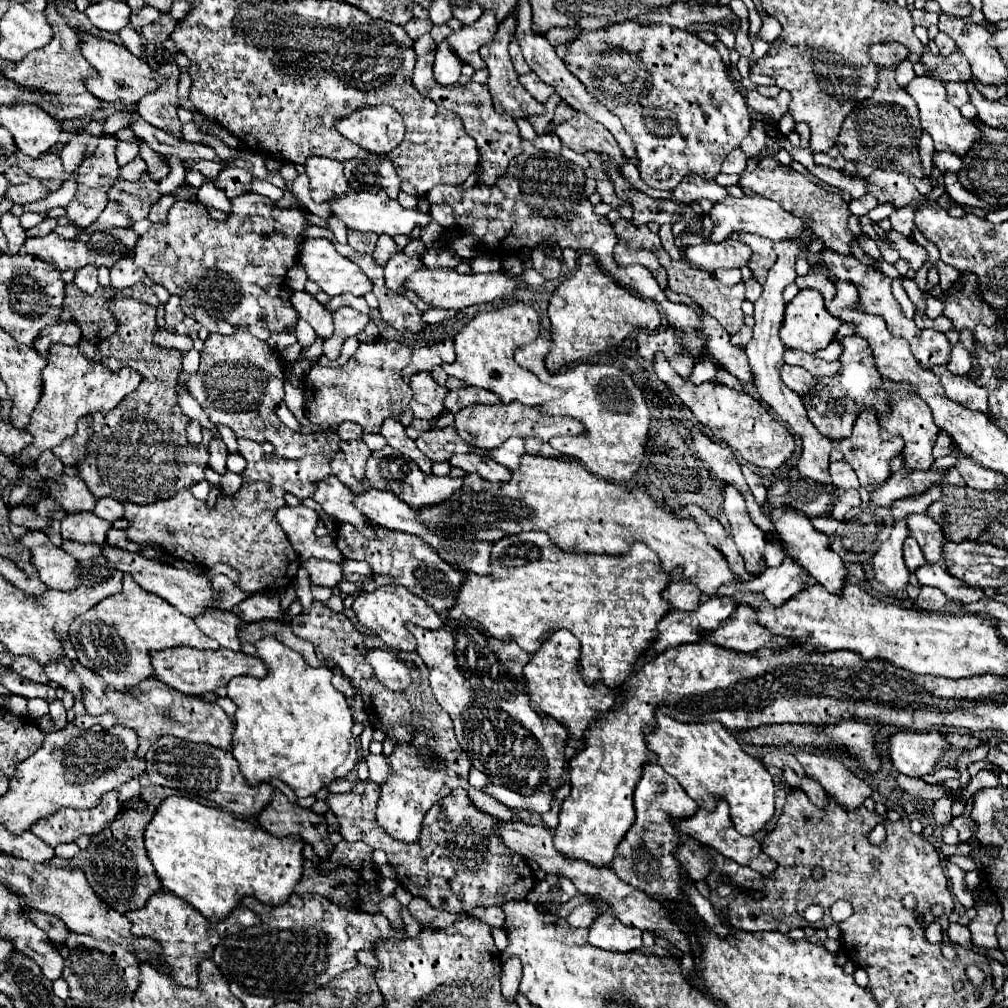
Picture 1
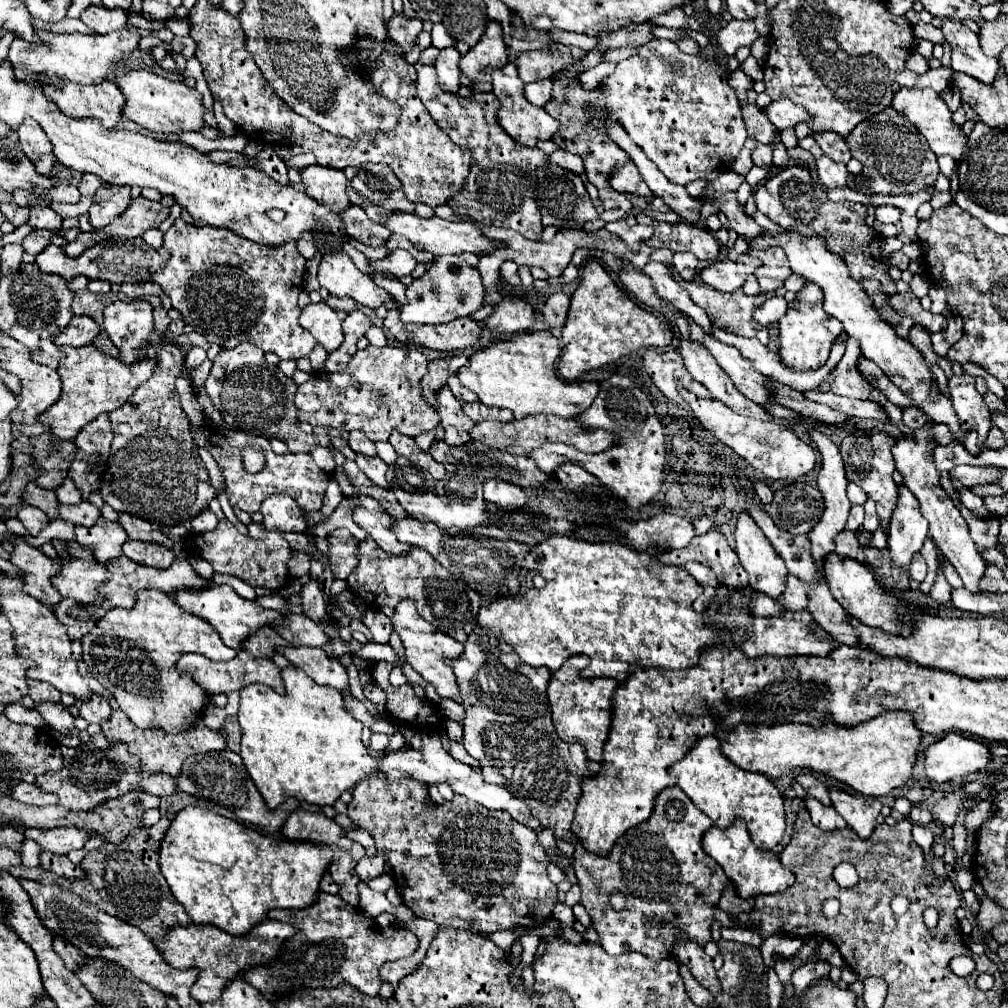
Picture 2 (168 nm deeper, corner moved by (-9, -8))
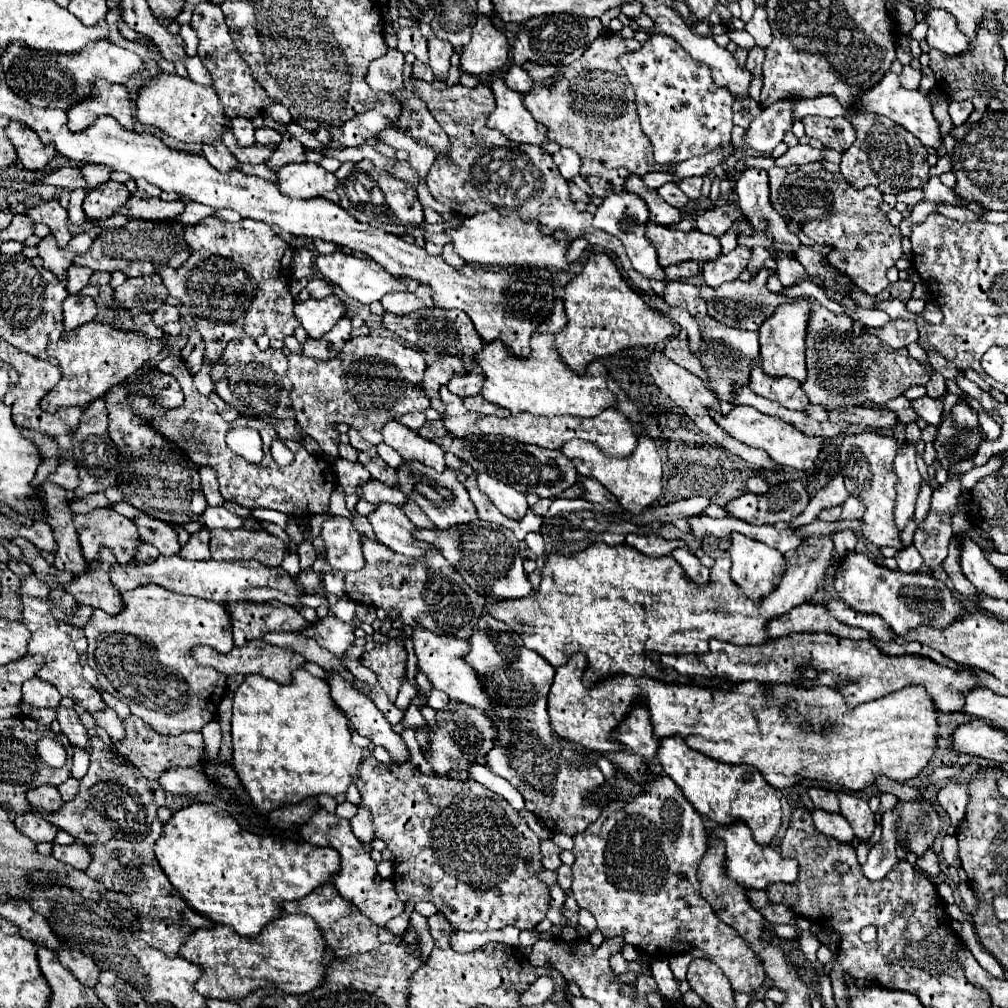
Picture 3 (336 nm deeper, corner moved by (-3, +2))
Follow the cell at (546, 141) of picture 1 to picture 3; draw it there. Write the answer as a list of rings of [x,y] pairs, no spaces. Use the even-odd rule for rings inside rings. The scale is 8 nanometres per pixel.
[[[562,148],[560,152],[554,154],[554,164],[558,166],[560,174],[566,178],[566,180],[572,180],[578,176],[580,172],[580,160],[578,160],[578,154],[570,148]]]

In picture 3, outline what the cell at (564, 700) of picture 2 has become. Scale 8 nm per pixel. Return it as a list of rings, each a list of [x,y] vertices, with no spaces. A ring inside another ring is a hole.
[[[568,660],[566,666],[556,668],[556,676],[548,694],[548,714],[552,720],[552,730],[560,738],[596,752],[614,752],[622,748],[622,744],[616,742],[610,732],[628,716],[632,704],[644,704],[648,708],[656,738],[680,736],[692,750],[698,750],[714,760],[726,764],[750,764],[758,768],[766,782],[776,790],[796,786],[796,782],[800,784],[802,780],[820,780],[848,790],[862,790],[880,774],[896,782],[906,782],[916,778],[928,766],[934,750],[938,748],[938,714],[934,714],[934,702],[930,700],[926,688],[914,684],[884,698],[850,708],[838,688],[826,686],[808,690],[796,688],[792,684],[746,682],[728,690],[716,690],[698,684],[668,686],[654,678],[612,676],[586,688],[576,670],[580,670],[576,660]]]

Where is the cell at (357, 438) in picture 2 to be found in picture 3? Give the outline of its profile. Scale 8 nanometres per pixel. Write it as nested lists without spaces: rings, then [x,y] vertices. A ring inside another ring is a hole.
[[[350,428],[348,436],[350,436],[350,444],[352,444],[358,452],[368,452],[368,454],[376,456],[376,446],[372,446],[370,442],[366,442],[366,440],[360,436],[360,432],[358,432],[356,428]]]

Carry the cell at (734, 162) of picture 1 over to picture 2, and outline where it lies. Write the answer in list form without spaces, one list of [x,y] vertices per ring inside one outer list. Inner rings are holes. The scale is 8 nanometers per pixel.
[[[728,170],[728,172],[724,172],[720,178],[716,178],[716,180],[712,182],[712,188],[714,188],[716,192],[726,194],[726,192],[736,192],[742,182],[744,182],[744,176],[742,176],[742,174],[738,174],[738,172],[734,172],[734,170]]]

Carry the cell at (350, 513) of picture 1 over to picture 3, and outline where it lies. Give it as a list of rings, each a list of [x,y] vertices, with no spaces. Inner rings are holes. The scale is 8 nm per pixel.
[[[378,504],[378,508],[368,516],[378,542],[390,546],[394,552],[410,556],[414,560],[422,558],[426,550],[434,550],[434,546],[426,546],[414,538],[416,526],[408,520],[402,508],[394,504]]]

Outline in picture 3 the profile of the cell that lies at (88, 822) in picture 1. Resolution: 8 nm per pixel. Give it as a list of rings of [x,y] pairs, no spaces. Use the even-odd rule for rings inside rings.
[[[26,812],[26,814],[20,814],[14,818],[14,824],[18,828],[18,832],[22,832],[24,836],[28,836],[34,844],[40,844],[40,842],[52,842],[56,832],[58,832],[58,826],[50,824],[48,820],[44,820],[38,812]]]

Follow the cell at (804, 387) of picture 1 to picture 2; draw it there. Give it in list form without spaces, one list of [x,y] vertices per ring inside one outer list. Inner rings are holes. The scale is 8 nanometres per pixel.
[[[820,388],[806,390],[804,396],[808,400],[814,400],[814,402],[824,402],[834,410],[848,414],[850,418],[874,418],[874,420],[880,420],[884,424],[888,422],[886,414],[878,408],[878,404],[870,402],[870,400],[852,400],[852,398],[846,398],[846,396],[838,396],[834,392],[822,392]]]

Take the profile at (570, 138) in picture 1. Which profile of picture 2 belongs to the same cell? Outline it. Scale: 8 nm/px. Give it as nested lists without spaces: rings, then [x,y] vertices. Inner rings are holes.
[[[628,160],[624,166],[620,166],[620,170],[616,170],[616,174],[612,174],[612,178],[608,178],[608,182],[618,192],[632,192],[632,194],[646,196],[646,198],[654,196],[650,192],[650,188],[644,184],[644,180],[638,174],[638,168],[632,160]]]

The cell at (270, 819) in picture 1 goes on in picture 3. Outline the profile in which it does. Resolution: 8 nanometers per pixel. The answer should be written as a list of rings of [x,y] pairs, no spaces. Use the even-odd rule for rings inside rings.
[[[318,808],[318,812],[310,818],[310,822],[300,826],[300,834],[302,834],[302,838],[306,842],[310,842],[314,846],[330,846],[330,848],[340,852],[340,858],[342,858],[340,872],[334,876],[332,882],[338,888],[338,892],[348,902],[358,906],[360,912],[364,916],[368,916],[376,926],[386,928],[390,918],[394,918],[394,916],[404,912],[404,904],[402,904],[402,900],[398,900],[398,894],[394,890],[394,880],[392,878],[384,878],[384,880],[376,882],[376,876],[378,876],[376,862],[364,850],[364,844],[354,836],[352,826],[350,826],[348,820],[338,818],[336,814],[328,814],[324,808]]]

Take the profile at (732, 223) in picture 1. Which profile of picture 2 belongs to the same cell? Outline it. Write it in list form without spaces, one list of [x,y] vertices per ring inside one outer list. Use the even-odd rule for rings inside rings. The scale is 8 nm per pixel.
[[[786,230],[786,232],[766,232],[760,234],[760,238],[746,238],[746,242],[750,244],[750,248],[758,248],[758,250],[766,250],[770,246],[778,246],[786,252],[788,260],[790,260],[790,268],[794,274],[800,274],[812,282],[816,282],[822,292],[824,292],[824,310],[832,316],[838,318],[844,324],[844,332],[860,342],[860,350],[866,358],[874,360],[882,372],[890,378],[890,382],[894,386],[898,386],[906,396],[910,396],[914,400],[914,404],[924,410],[924,414],[934,420],[936,424],[946,424],[950,428],[950,432],[956,436],[958,442],[962,442],[966,446],[966,452],[972,456],[980,456],[984,450],[988,450],[990,446],[978,446],[978,434],[976,430],[964,430],[958,424],[956,412],[952,410],[950,400],[940,392],[934,400],[932,400],[932,372],[924,360],[924,356],[904,338],[900,338],[894,330],[894,326],[890,326],[886,320],[880,318],[880,314],[876,312],[872,300],[866,296],[864,288],[850,276],[846,264],[842,262],[842,258],[834,252],[826,250],[826,242],[822,236],[814,234],[814,236],[802,236],[798,232]]]

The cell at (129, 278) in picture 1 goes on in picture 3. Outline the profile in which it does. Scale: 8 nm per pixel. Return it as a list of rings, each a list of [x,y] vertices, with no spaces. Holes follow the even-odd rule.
[[[158,274],[126,278],[126,282],[114,288],[114,300],[120,308],[130,310],[132,316],[142,312],[156,312],[166,304],[168,292]]]

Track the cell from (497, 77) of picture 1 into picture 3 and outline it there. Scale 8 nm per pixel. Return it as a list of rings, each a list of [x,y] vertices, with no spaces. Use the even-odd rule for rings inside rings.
[[[496,78],[492,82],[492,92],[496,98],[496,110],[488,118],[488,126],[502,132],[508,140],[544,144],[546,128],[532,118],[532,114],[522,104],[522,94],[510,90],[504,80]]]

